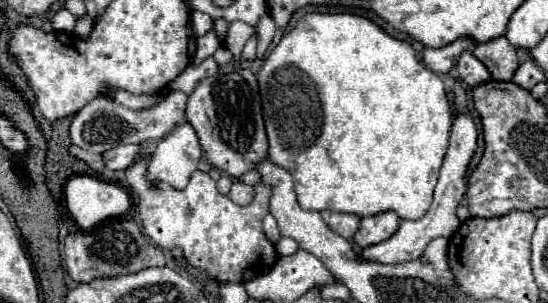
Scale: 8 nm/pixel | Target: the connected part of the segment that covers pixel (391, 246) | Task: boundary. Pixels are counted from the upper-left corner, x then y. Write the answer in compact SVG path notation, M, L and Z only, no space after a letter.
M458 115L454 125L452 125L452 135L450 135L450 145L444 157L444 163L440 167L440 177L438 177L438 185L434 189L434 201L428 209L428 213L418 219L418 221L402 221L400 229L386 241L378 243L378 245L370 245L366 247L360 257L368 259L368 261L378 261L378 263L386 263L386 265L396 265L396 263L404 263L404 261L416 261L422 257L426 245L436 239L436 237L450 237L458 227L460 227L460 219L456 217L456 207L460 205L464 193L466 193L466 171L468 171L468 163L470 157L476 151L476 125L472 121L470 115Z

